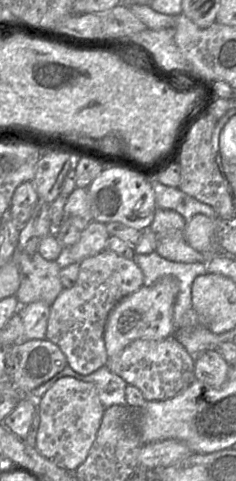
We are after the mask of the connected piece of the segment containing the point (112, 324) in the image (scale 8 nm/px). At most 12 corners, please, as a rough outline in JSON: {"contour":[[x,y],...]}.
{"contour":[[164,276],[122,298],[104,328],[108,357],[174,332],[178,282]]}

